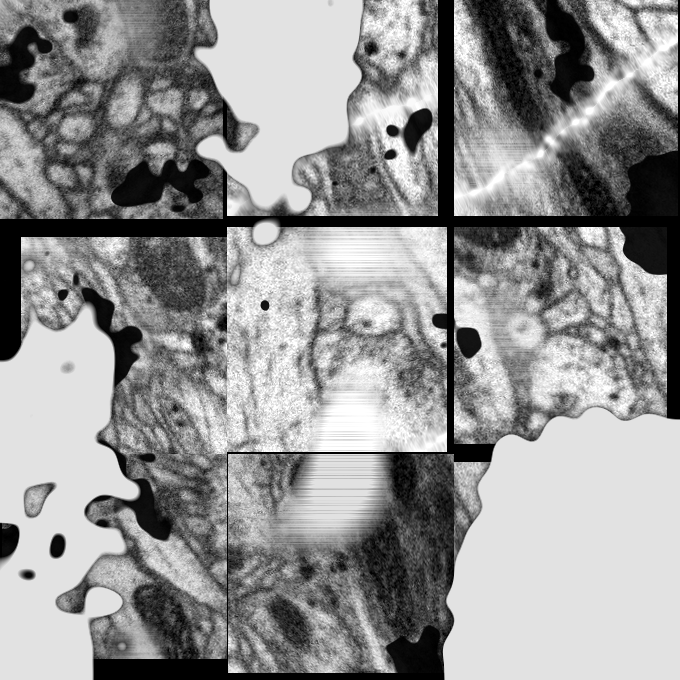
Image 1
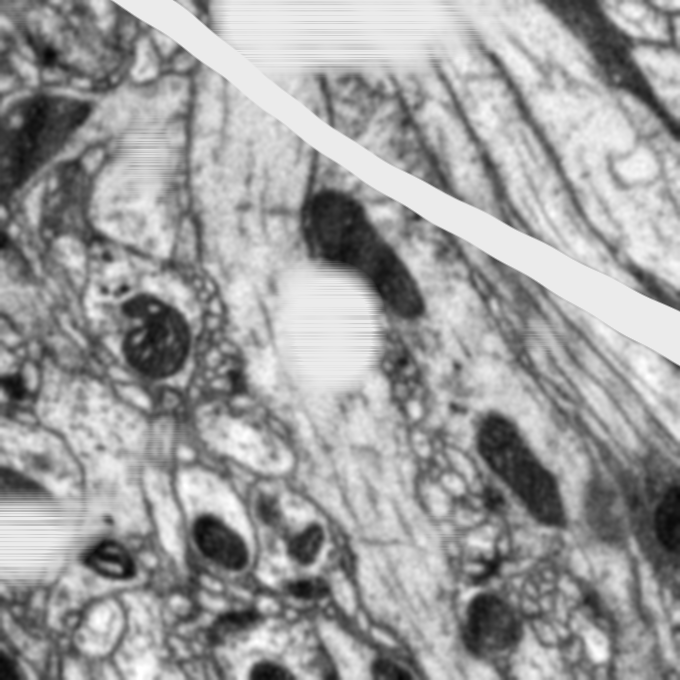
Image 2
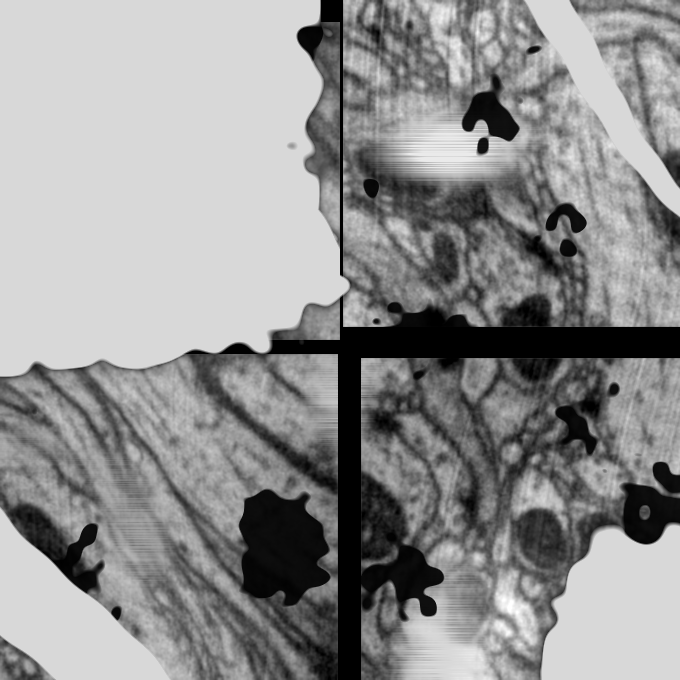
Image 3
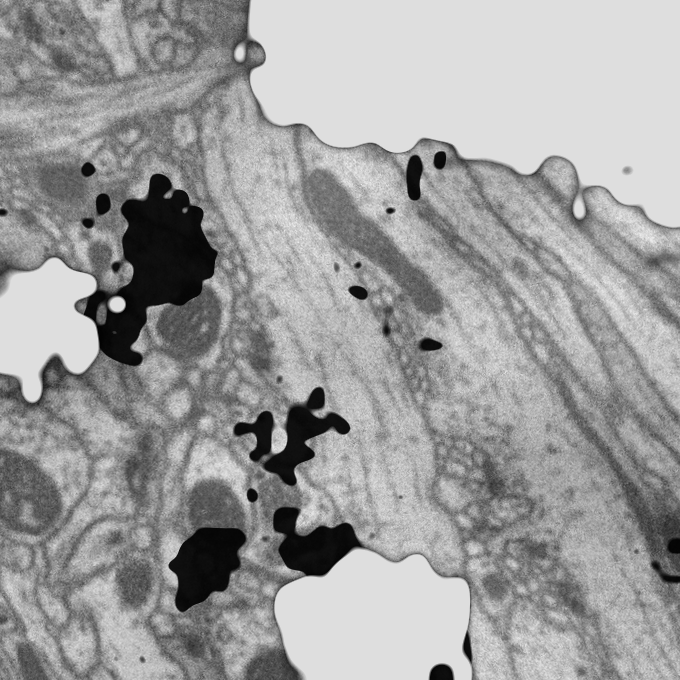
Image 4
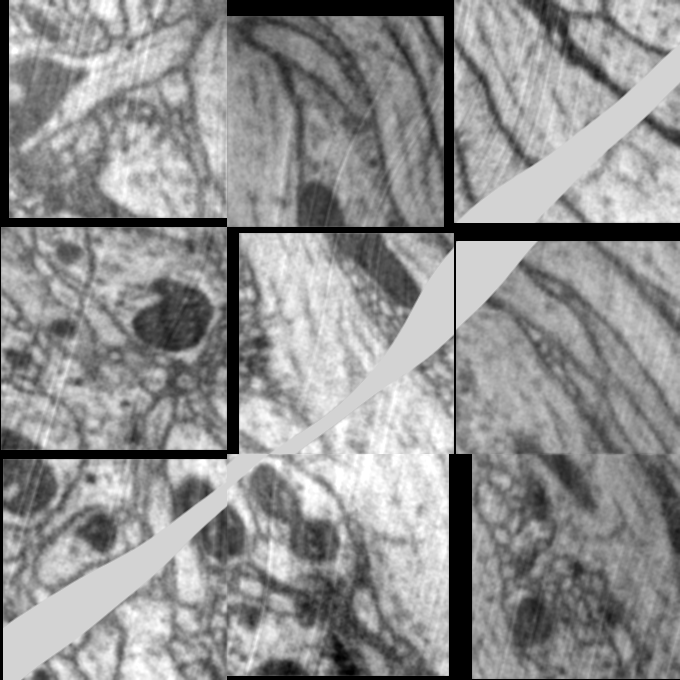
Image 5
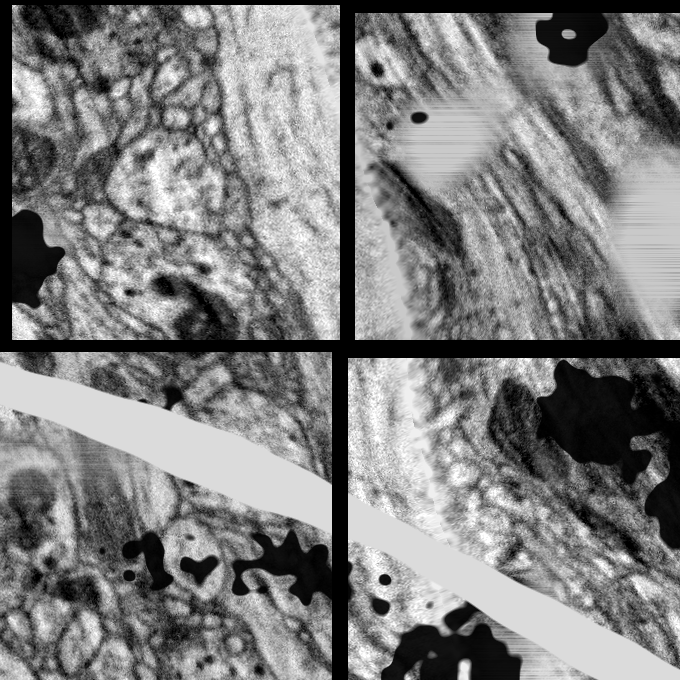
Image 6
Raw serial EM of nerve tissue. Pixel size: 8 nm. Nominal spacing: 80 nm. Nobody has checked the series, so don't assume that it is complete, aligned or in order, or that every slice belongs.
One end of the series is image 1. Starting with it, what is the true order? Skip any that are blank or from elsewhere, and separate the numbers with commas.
1, 6, 2, 5, 4, 3

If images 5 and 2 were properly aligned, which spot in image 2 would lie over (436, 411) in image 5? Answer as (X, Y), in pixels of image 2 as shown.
(389, 409)

